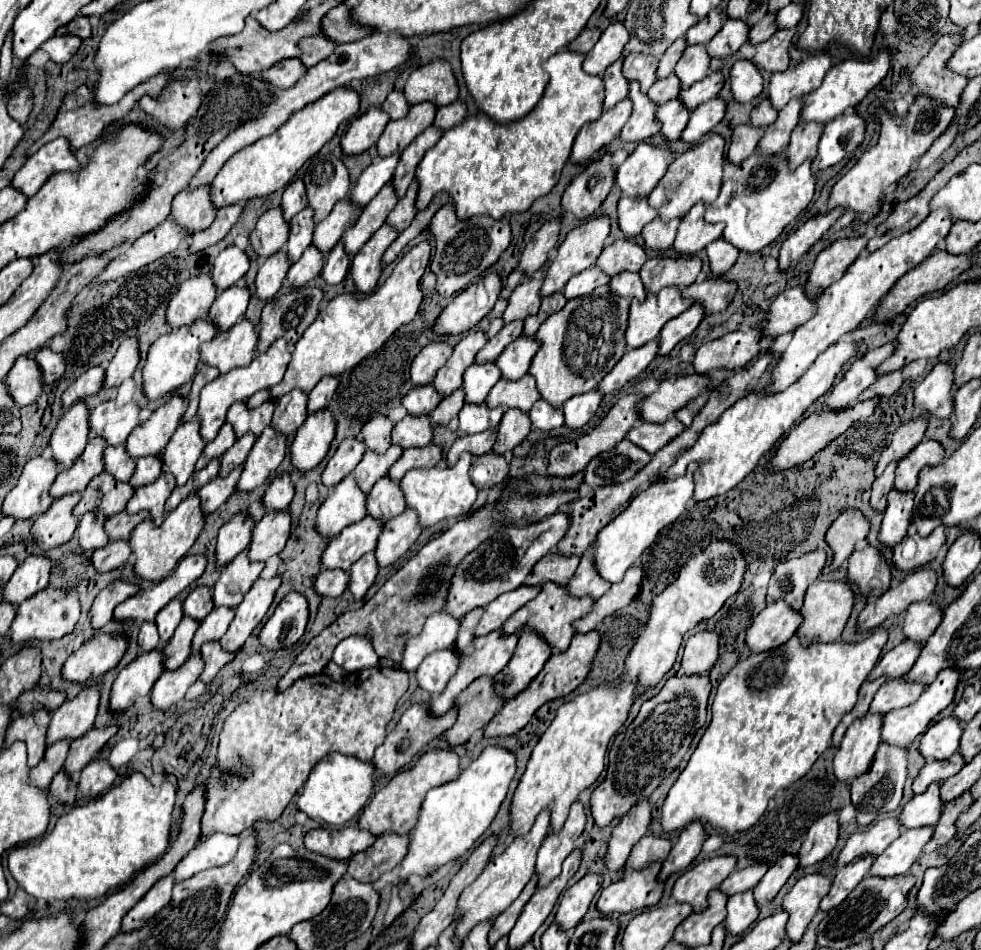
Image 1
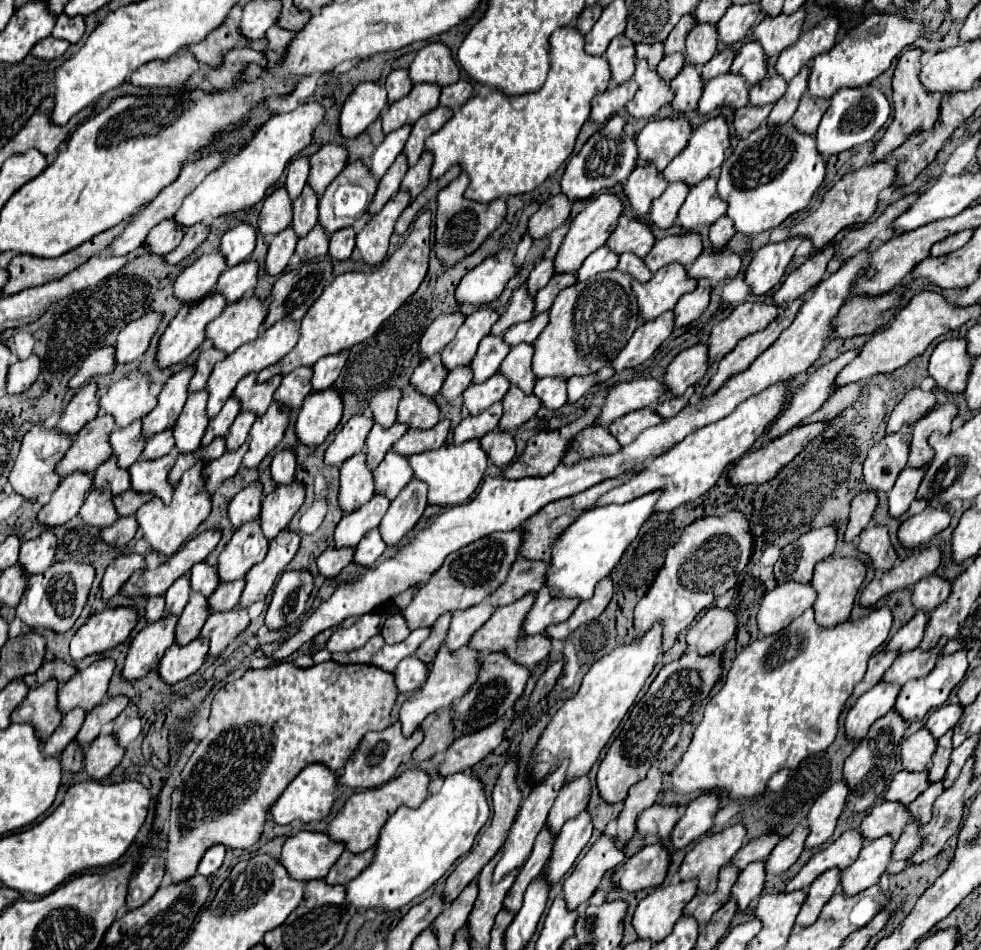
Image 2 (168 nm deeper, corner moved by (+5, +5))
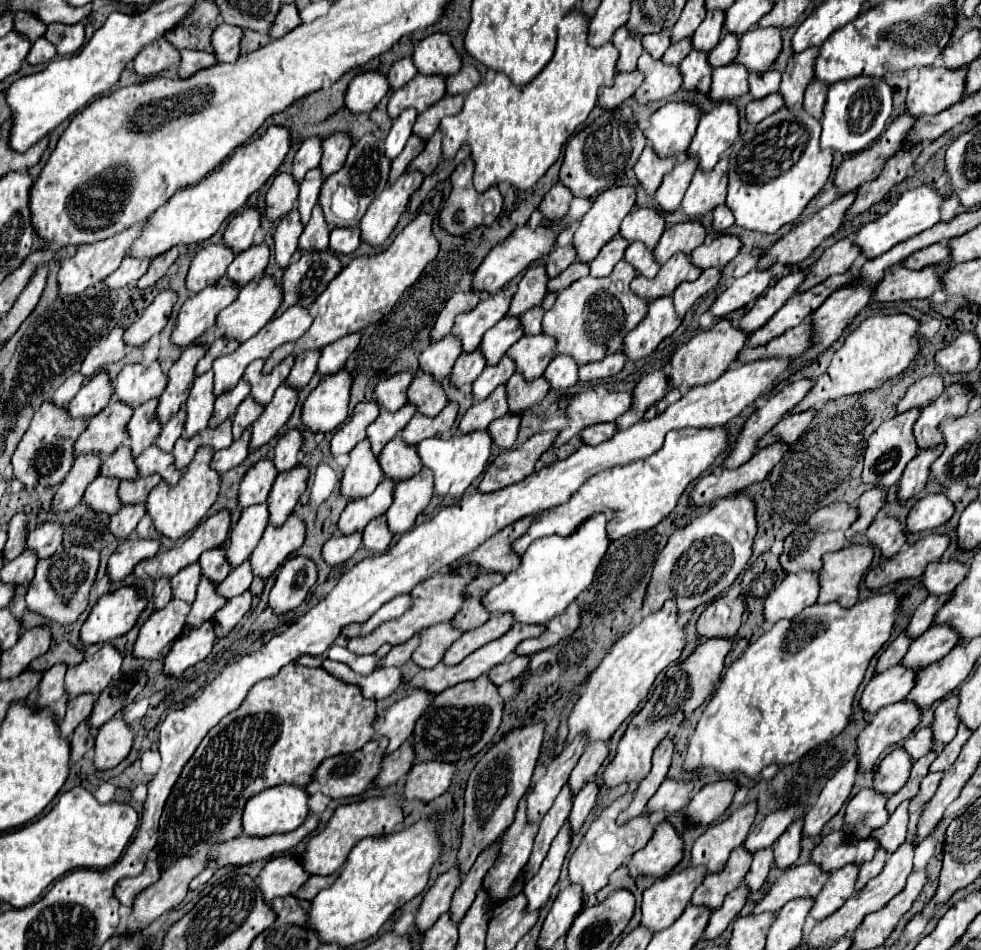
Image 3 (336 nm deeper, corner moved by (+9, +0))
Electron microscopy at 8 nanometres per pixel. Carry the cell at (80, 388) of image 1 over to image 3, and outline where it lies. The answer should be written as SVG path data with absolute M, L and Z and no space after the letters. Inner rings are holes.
M115 328L115 330L111 330L111 334L107 338L103 338L97 346L93 346L89 350L79 372L85 378L91 378L97 372L101 372L107 364L123 360L125 354L127 354L127 348L123 342L123 328Z

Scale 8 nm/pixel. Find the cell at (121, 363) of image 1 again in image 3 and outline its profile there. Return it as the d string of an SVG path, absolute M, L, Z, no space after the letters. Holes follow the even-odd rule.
M169 290L161 292L149 304L145 314L125 330L125 336L123 336L125 344L129 348L137 348L137 346L145 344L149 338L153 338L155 334L159 334L163 330L163 326L167 324L167 318L171 314L175 298L177 298L175 292L169 292Z

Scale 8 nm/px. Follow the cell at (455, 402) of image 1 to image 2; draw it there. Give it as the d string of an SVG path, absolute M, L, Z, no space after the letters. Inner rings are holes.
M459 365L455 367L453 371L449 371L443 387L441 387L441 393L445 395L447 401L453 401L457 399L473 381L473 371L469 365Z

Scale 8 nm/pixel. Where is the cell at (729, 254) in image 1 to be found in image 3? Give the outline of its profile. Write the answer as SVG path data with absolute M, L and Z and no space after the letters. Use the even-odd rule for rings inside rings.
M723 204L723 206L717 206L715 212L713 212L713 232L717 234L723 234L729 226L733 226L733 214L731 210Z

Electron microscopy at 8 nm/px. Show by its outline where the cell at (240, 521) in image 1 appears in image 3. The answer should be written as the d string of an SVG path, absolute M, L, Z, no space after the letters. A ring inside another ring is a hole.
M259 460L245 474L239 488L239 508L245 510L249 506L263 504L271 490L271 484L277 476L277 470L271 460Z

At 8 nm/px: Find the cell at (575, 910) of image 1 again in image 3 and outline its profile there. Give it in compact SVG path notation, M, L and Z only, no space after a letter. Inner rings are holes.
M625 794L619 800L615 800L609 808L605 808L597 816L597 820L593 820L583 842L579 844L579 848L575 850L575 854L569 860L569 880L571 880L571 884L577 884L583 888L583 896L589 896L589 894L595 894L597 890L601 890L609 882L611 872L615 872L637 850L645 848L645 844L651 840L651 836L655 832L653 826L647 822L647 814L627 822L625 826L617 826L615 820L621 814L621 810L631 804L631 798L633 798L631 794Z

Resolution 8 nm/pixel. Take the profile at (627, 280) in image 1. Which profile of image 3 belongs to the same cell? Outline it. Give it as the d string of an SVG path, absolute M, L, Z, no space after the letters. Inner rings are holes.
M641 242L629 244L629 248L625 252L625 260L637 270L639 276L645 276L645 278L655 278L657 276L659 264L653 260L653 254Z

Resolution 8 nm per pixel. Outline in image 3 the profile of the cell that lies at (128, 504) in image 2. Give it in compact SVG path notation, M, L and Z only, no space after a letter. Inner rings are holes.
M157 474L149 476L149 478L135 478L131 482L121 482L119 486L119 500L121 504L143 504L147 494L153 490L153 486L157 486L161 482L161 478Z

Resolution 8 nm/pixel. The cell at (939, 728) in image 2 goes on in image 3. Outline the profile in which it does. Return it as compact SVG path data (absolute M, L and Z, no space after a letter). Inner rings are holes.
M927 726L927 728L919 728L915 736L907 738L903 742L903 748L911 754L913 760L921 758L923 754L929 754L931 752L931 746L933 746L933 730Z

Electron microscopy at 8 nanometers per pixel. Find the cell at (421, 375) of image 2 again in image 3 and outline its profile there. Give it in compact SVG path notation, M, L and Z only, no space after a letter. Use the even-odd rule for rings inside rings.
M449 334L437 342L431 342L429 348L423 350L423 354L419 356L419 368L421 372L431 374L437 382L443 382L451 374L451 368L459 354L459 342Z

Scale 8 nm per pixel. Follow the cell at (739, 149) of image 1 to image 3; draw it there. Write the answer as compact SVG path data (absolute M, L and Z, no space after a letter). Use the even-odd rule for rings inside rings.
M771 94L769 98L763 98L763 100L753 100L747 104L745 108L745 118L749 124L759 124L763 118L775 114L775 110L779 110L783 106L783 100L781 100L781 94Z

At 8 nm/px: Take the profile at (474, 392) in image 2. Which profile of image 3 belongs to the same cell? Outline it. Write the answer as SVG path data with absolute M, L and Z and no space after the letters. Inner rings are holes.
M503 356L497 366L485 368L483 374L473 382L473 398L475 398L475 402L485 400L497 386L507 384L507 380L513 376L513 372L515 372L515 364L507 356Z

